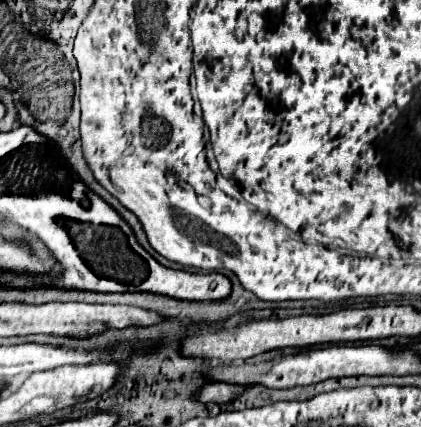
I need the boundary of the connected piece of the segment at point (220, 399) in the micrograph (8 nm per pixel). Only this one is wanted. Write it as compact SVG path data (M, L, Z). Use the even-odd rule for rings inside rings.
M210 383L210 385L204 385L200 389L200 393L196 393L196 399L200 399L200 403L218 403L218 405L224 405L224 403L230 403L240 391L246 391L244 385L226 385L226 383Z

